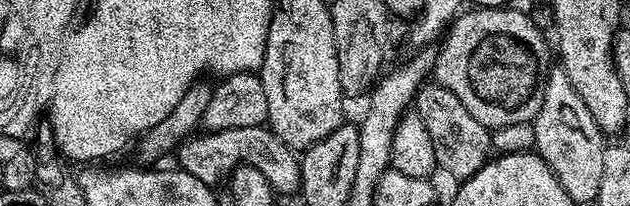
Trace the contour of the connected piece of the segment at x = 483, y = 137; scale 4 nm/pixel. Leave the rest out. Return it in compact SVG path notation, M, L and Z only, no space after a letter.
M424 83L417 91L413 109L421 115L429 136L433 138L433 152L437 155L442 172L447 172L451 177L466 179L487 164L493 153L490 132L484 125L477 123L469 111L465 111L465 103L461 103L453 91L438 83Z

